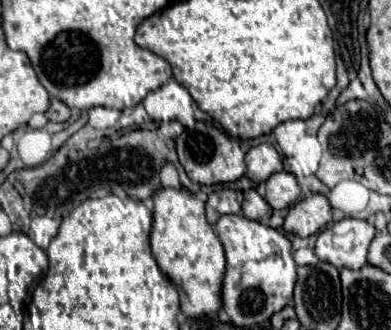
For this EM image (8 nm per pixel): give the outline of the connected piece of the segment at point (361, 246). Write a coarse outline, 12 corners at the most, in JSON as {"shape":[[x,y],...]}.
{"shape":[[345,218],[323,230],[319,260],[359,270],[375,226]]}

